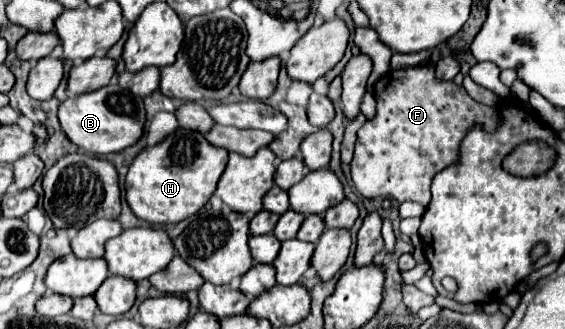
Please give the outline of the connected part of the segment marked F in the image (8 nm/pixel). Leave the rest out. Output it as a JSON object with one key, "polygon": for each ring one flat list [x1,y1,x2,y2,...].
{"polygon":[[424,64,416,68,402,68,402,70,390,70,382,80,374,86,374,98,376,98,376,116,372,120,366,120,366,124,358,130,356,140,356,152,352,160,352,180,356,190,364,198,394,198,398,202,420,202,422,206,428,206,430,202,430,182,436,172,442,168,454,164,458,160,458,146,460,140,466,136,466,130,480,122,486,132,492,132,498,124,498,112,496,108,484,106,470,98,462,86,456,86,454,82,438,80,434,74,434,68]]}

